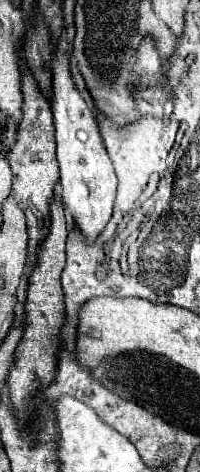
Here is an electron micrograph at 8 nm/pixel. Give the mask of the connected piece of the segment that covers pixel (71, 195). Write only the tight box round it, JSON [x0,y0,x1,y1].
[51,28,117,242]

